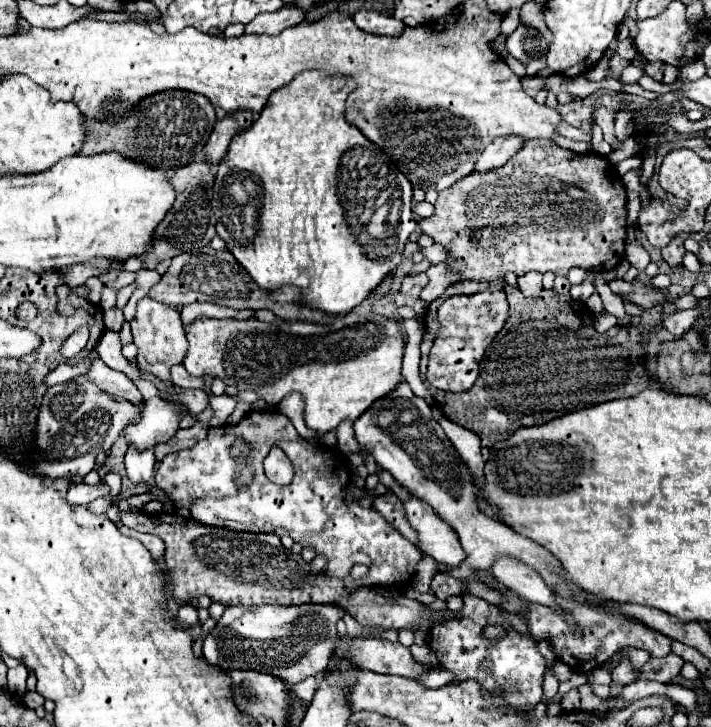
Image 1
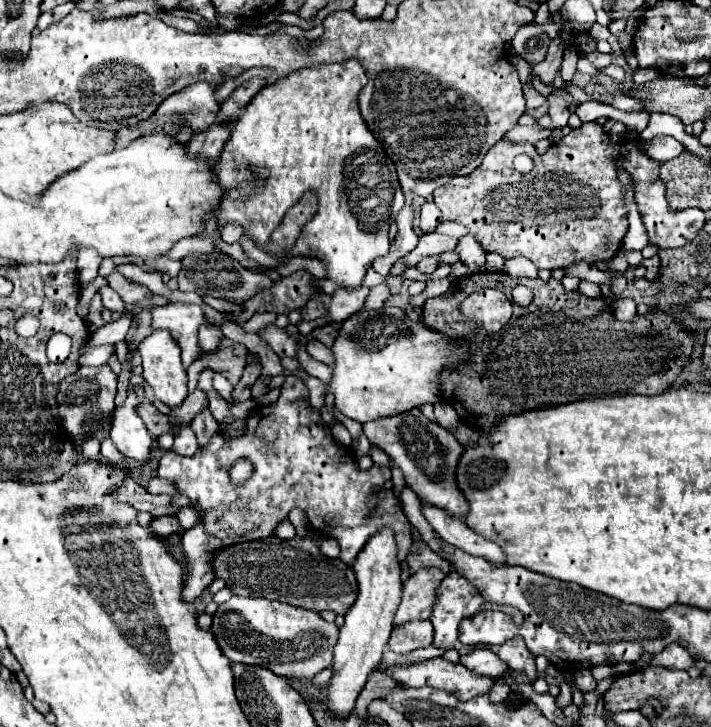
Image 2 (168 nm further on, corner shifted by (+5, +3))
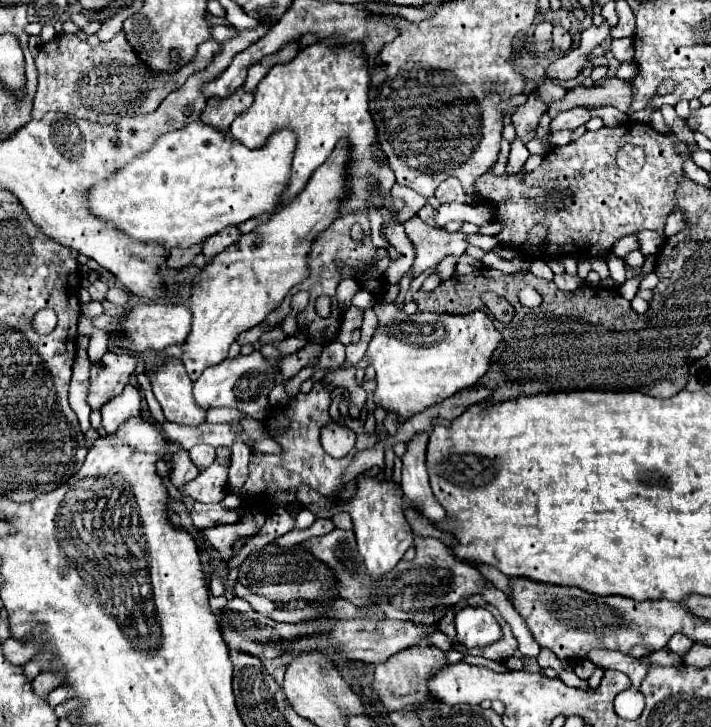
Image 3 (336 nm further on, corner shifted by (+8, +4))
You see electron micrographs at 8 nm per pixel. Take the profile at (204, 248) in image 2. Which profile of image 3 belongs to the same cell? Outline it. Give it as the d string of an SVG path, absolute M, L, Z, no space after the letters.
M227 226L225 230L209 236L203 240L203 254L207 258L215 258L219 252L223 252L225 248L229 248L231 244L235 244L239 240L239 230L235 226Z

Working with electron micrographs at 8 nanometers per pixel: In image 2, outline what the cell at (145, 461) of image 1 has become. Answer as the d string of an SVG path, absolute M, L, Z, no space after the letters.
M129 390L126 401L122 405L114 407L114 411L112 411L110 437L120 453L124 453L126 457L132 457L136 461L142 461L150 453L152 435L148 433L136 407L138 407L138 399Z

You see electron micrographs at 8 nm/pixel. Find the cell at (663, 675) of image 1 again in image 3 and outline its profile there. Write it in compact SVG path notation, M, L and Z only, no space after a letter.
M677 634L677 636L673 636L671 640L669 640L669 644L667 644L667 648L671 650L671 652L675 652L677 656L685 656L687 654L687 650L693 646L693 640L689 640L687 636L681 636L681 634Z

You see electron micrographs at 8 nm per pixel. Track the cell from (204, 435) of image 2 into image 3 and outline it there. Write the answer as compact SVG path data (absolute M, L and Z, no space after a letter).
M201 444L201 446L193 446L189 450L191 454L191 460L193 464L199 468L199 470L205 470L213 464L213 458L215 458L215 448L209 446L209 444Z

